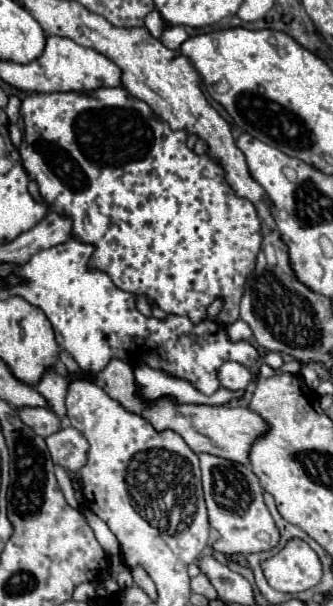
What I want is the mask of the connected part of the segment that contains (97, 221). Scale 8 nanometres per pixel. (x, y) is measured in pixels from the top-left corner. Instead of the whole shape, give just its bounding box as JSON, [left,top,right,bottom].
[19,87,263,325]

